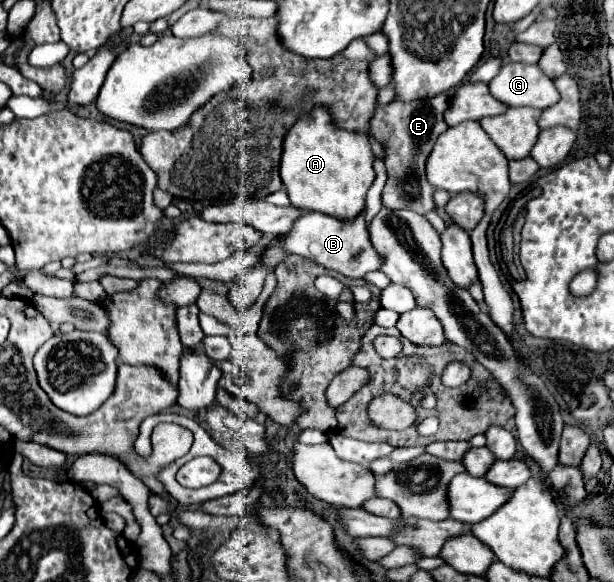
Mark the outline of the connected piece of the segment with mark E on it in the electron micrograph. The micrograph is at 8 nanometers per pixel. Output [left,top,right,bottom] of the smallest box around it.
[369,94,449,214]

